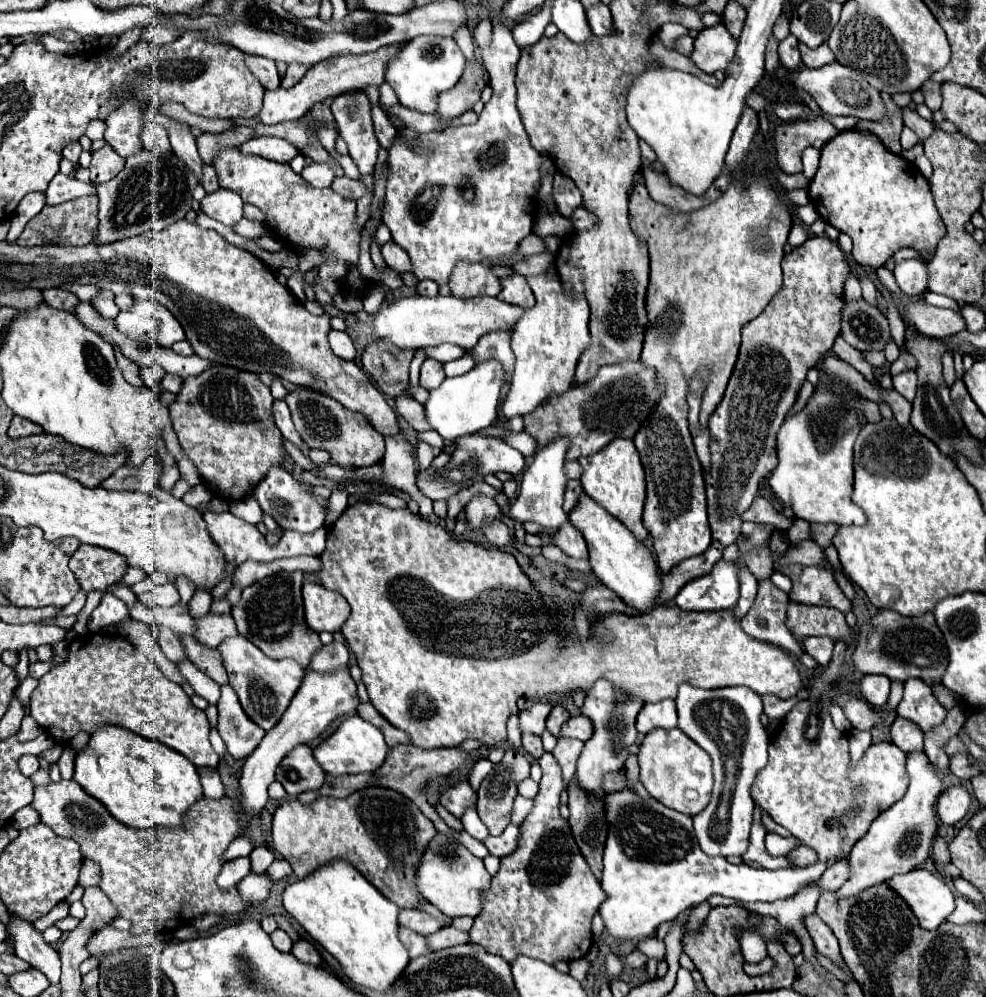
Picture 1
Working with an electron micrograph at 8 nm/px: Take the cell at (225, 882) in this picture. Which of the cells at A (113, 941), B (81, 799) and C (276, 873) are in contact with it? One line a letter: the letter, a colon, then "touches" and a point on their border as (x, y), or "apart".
A: apart
B: touches (216, 882)
C: apart

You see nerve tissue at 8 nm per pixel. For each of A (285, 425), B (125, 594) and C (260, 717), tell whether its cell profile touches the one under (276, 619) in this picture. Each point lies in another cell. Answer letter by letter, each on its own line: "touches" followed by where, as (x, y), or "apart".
A: apart
B: apart
C: touches (269, 655)

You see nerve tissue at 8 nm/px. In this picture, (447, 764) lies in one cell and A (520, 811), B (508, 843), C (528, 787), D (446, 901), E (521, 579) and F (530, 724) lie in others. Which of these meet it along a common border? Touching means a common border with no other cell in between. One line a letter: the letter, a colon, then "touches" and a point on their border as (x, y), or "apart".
A: apart
B: touches (485, 847)
C: apart
D: touches (461, 843)
E: touches (435, 747)
F: apart

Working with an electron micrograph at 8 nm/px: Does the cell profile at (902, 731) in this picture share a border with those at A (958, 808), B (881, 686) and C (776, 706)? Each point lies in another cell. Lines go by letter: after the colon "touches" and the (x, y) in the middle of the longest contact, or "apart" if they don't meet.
A: apart
B: apart
C: apart

